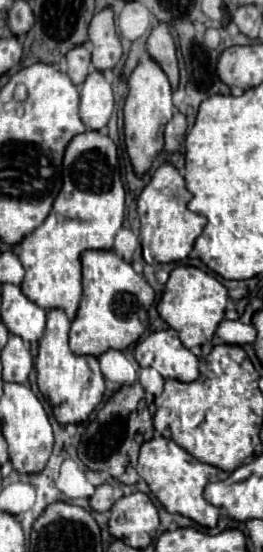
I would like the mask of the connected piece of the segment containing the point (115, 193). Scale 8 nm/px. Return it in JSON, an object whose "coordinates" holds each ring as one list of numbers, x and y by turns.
{"coordinates":[[88,130,72,138,64,154,64,184,54,200,48,218,32,234,20,242,18,258,26,270,22,294,38,302,44,310,66,310,70,320,76,318,82,296,80,256,84,250,110,250,116,232,124,222,124,186,118,170,114,142,102,134]]}

